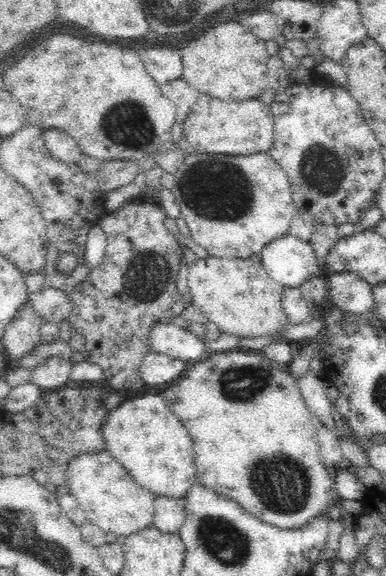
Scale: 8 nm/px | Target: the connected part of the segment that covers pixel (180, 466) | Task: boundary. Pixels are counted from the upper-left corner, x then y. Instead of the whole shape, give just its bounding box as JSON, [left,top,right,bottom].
[101,394,197,501]

